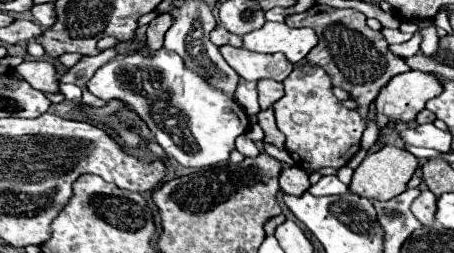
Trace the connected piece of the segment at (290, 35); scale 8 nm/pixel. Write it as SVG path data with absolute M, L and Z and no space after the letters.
M267 21L261 29L243 35L243 47L255 53L285 53L291 63L299 63L315 47L317 35L309 27L289 27Z

